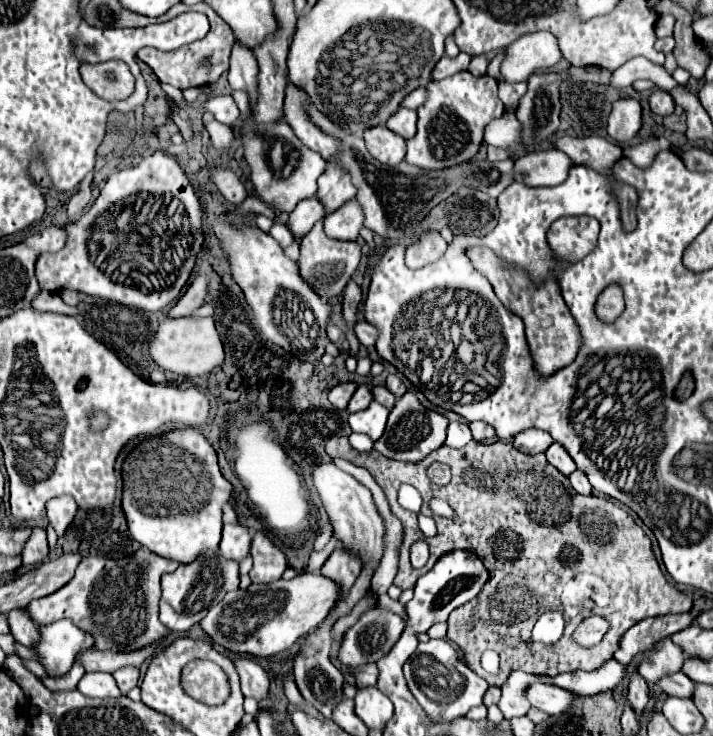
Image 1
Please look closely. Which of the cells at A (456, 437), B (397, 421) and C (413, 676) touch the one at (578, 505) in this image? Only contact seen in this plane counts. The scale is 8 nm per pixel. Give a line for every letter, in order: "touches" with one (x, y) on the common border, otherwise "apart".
A: touches (456, 447)
B: touches (403, 460)
C: touches (465, 662)

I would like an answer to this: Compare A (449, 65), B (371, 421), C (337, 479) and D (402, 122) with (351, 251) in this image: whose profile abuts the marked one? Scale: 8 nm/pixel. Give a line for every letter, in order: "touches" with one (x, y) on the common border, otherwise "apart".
A: apart
B: apart
C: apart
D: apart

